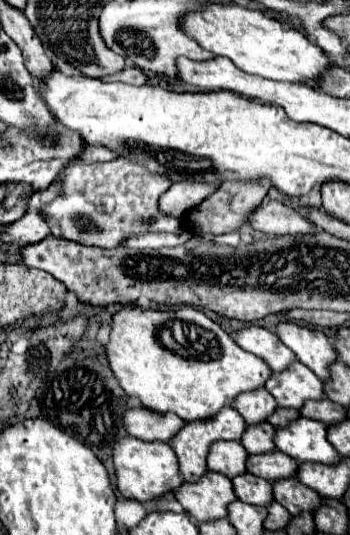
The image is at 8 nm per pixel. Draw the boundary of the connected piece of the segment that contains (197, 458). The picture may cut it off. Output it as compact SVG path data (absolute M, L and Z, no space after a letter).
M225 406L221 408L213 418L207 418L207 420L197 420L197 422L187 422L177 434L175 438L171 440L171 448L175 450L177 454L177 460L179 460L179 470L185 478L185 482L195 482L199 480L207 466L205 466L205 458L207 458L207 452L209 452L209 446L217 440L241 440L241 434L243 434L243 428L245 428L245 420L241 418L241 414L237 414L235 408L231 406Z

